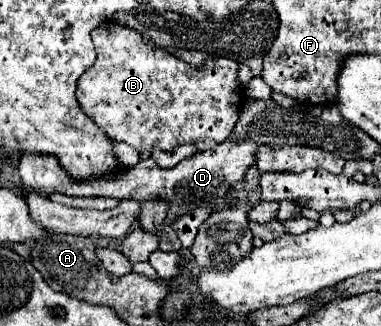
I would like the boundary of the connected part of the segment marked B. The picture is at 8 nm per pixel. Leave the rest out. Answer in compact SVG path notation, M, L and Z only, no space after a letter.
M103 22L91 32L97 60L77 82L77 100L85 114L107 132L109 138L121 140L135 150L175 150L177 146L191 144L197 150L215 150L235 128L243 90L237 84L237 62L229 58L207 60L195 68L165 50L153 50L143 42L143 36L115 22Z

